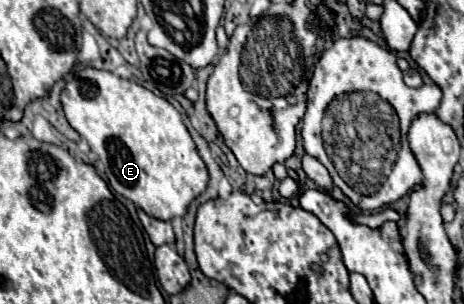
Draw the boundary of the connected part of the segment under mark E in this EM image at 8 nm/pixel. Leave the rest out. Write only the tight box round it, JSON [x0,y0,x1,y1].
[62,68,208,220]

